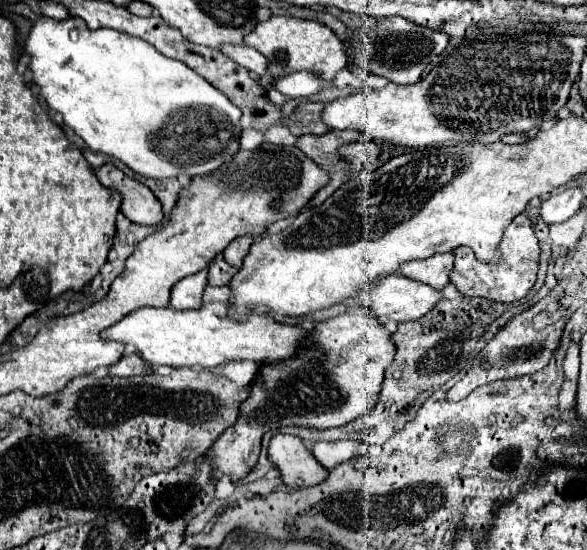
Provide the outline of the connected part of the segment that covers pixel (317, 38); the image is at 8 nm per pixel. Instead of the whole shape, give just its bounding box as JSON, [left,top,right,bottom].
[245,16,347,80]

